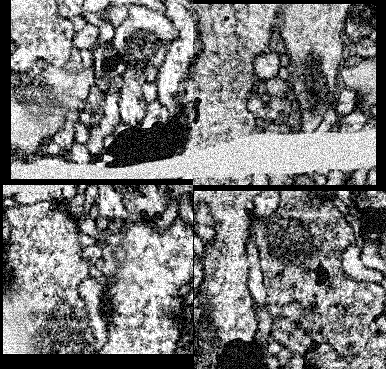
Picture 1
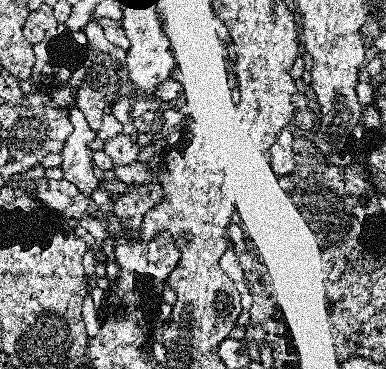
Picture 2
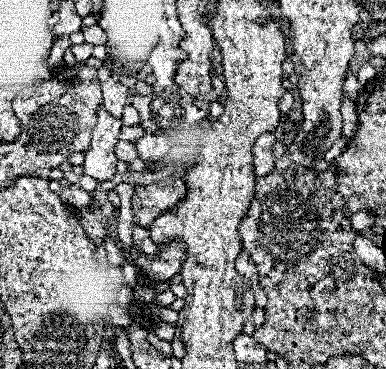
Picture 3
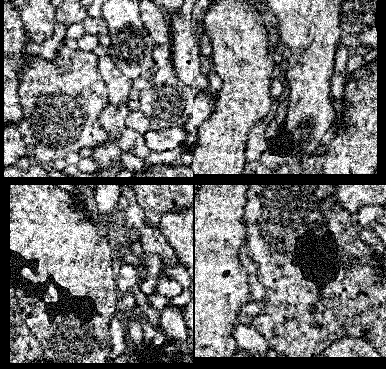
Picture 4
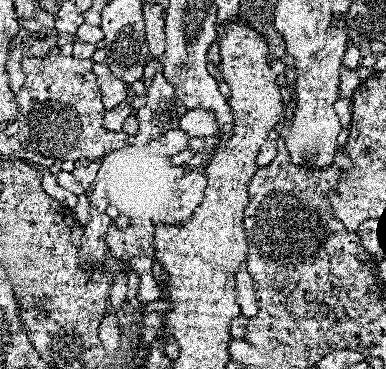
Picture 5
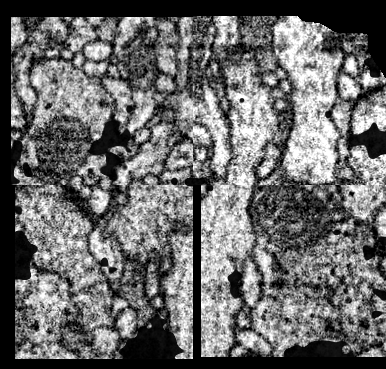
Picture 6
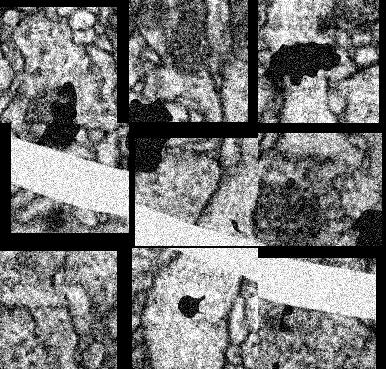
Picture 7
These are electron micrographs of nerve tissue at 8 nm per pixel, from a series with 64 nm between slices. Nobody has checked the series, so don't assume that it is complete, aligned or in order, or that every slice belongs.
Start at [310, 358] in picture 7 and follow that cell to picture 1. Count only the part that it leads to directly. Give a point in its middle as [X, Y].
[339, 325]

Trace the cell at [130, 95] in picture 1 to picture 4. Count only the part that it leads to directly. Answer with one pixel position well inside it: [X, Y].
[119, 87]

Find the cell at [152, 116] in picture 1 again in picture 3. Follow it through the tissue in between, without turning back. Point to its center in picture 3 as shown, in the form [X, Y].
[151, 149]

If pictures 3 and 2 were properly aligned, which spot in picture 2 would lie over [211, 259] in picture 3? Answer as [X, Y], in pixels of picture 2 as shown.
[196, 263]

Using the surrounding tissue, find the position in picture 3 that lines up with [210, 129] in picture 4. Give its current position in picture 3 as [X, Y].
[219, 140]

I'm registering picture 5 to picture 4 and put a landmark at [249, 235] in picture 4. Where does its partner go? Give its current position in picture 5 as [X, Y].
[247, 247]

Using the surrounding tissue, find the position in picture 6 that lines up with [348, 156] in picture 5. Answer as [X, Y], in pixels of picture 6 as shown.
[348, 171]

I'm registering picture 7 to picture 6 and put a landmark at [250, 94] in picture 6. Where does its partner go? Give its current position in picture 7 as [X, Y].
[242, 71]

